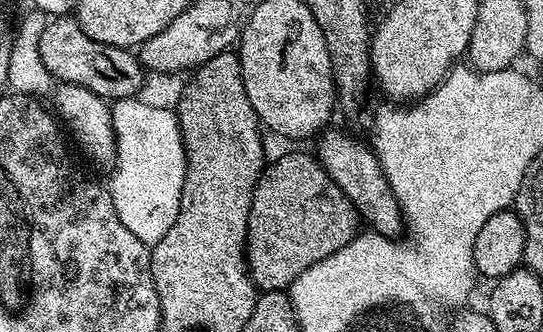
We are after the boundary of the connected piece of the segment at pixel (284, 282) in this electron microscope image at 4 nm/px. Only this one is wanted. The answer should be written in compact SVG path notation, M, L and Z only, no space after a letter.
M293 152L269 163L254 186L246 229L246 269L259 291L285 291L312 264L332 256L360 233L360 215L352 200L328 176L313 153Z

